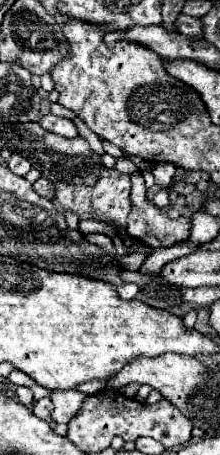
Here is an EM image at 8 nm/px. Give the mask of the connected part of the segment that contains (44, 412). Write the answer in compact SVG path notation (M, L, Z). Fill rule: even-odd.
M47 397L42 398L41 400L38 400L35 404L34 404L34 408L33 408L33 413L43 419L43 420L47 420L50 421L51 420L51 412L53 410L53 404L51 402L51 400Z

